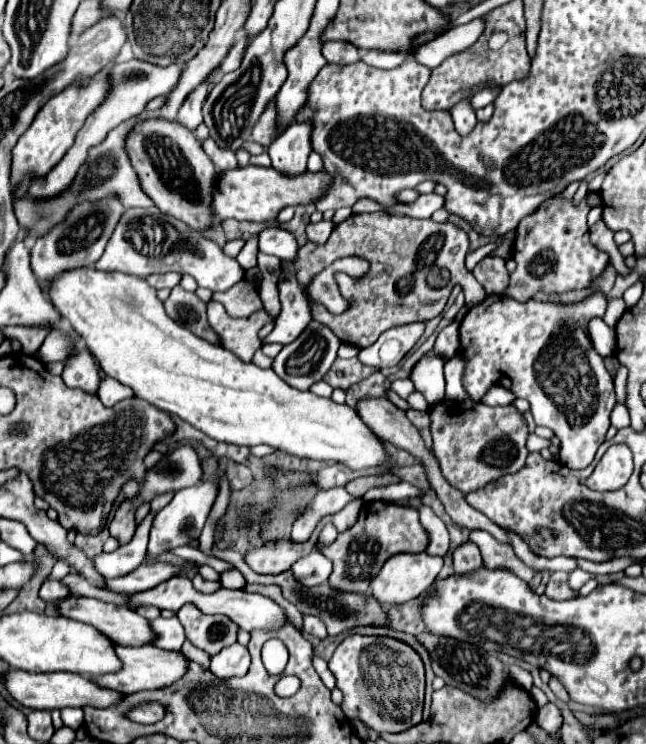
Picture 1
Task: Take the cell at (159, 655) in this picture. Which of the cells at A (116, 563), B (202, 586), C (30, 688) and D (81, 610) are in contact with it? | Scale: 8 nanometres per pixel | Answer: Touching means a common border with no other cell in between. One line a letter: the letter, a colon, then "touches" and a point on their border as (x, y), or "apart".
A: apart
B: apart
C: touches (107, 687)
D: touches (133, 646)

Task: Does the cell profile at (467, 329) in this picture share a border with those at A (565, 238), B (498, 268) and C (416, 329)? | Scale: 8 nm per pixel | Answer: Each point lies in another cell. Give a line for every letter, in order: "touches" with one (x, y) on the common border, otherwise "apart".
A: touches (517, 300)
B: touches (496, 293)
C: apart

